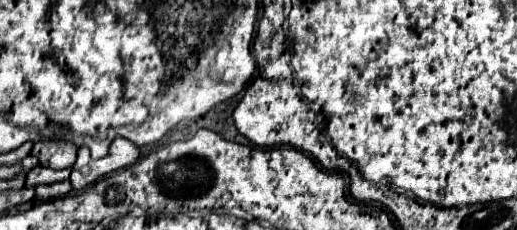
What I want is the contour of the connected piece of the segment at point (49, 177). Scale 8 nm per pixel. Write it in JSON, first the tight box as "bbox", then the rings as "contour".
{"bbox":[25,165,71,187],"contour":[[[37,165],[37,167],[33,167],[33,171],[27,173],[25,185],[27,185],[27,187],[35,187],[35,185],[41,185],[41,183],[49,185],[49,183],[65,181],[65,179],[69,179],[69,175],[71,175],[71,169],[53,171],[53,169],[49,169],[49,167],[41,167],[41,165]]]}

